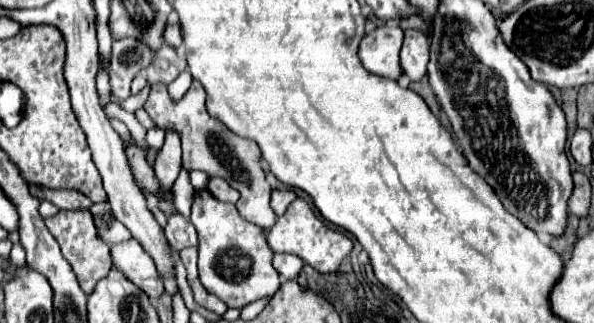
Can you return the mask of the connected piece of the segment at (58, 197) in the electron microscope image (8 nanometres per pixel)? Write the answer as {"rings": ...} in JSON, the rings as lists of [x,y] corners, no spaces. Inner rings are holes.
{"rings":[[[29,183],[29,191],[39,201],[49,201],[59,209],[89,209],[93,203],[79,191],[55,191],[35,183]]]}

